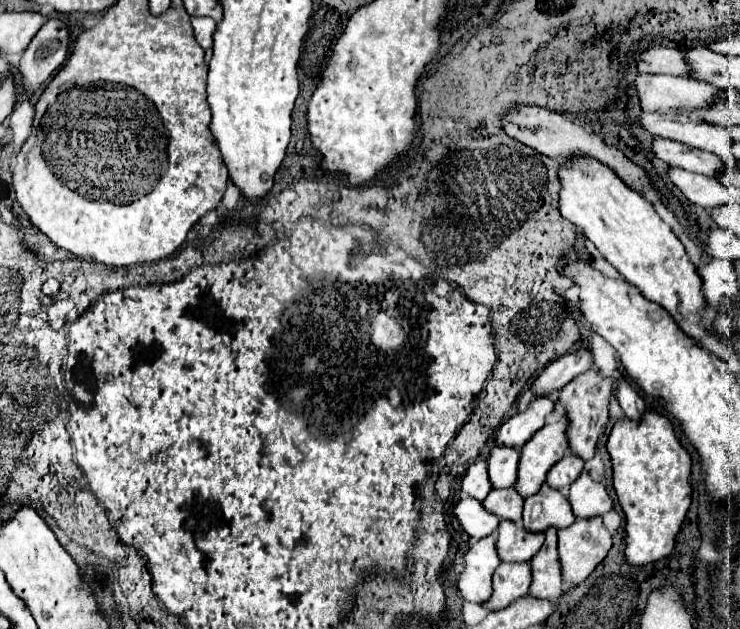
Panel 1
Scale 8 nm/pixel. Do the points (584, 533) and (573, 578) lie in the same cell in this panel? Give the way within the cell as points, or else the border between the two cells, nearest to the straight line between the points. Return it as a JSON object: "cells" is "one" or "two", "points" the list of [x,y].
{"cells":"one","points":[[573,537]]}

